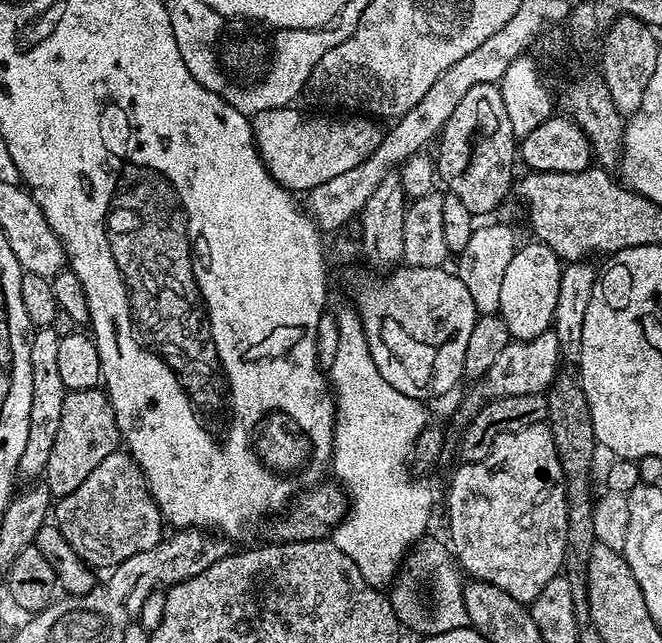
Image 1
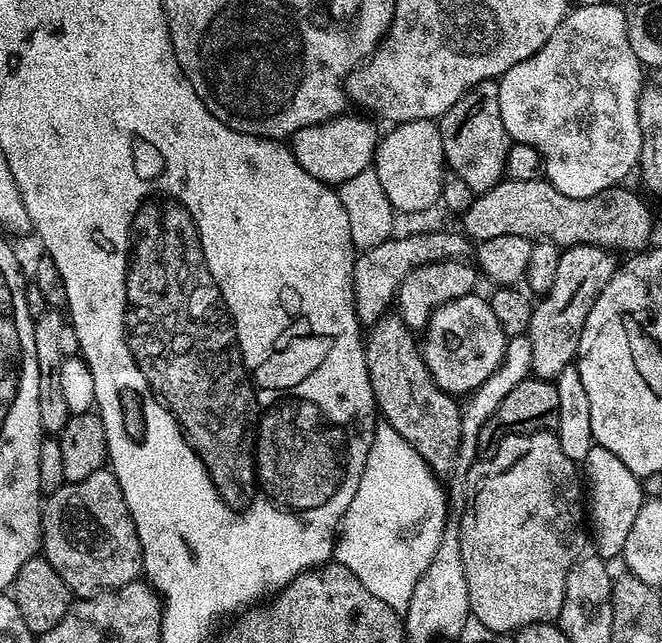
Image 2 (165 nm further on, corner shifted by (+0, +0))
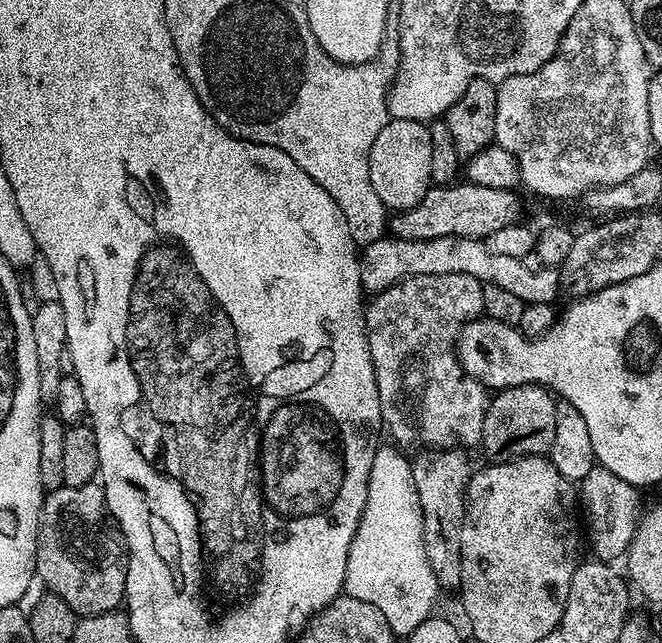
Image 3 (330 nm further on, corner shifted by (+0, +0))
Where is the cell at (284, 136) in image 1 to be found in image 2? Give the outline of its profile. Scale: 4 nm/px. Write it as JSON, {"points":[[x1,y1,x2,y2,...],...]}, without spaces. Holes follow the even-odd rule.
{"points":[[341,114,333,120,306,126,290,138,290,147,298,166,314,178,329,186,345,184,350,178,369,171,373,167,376,154,378,133,371,119,362,120,358,116]]}

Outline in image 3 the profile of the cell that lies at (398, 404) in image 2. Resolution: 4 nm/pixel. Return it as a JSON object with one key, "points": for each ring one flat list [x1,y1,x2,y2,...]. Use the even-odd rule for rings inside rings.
{"points":[[432,450,427,454,420,454,417,460,411,461,412,477,414,478,414,486,418,486,418,502,422,506,422,522,424,523,424,545,426,546,426,558,430,562,430,570,434,570,434,578,440,583,441,589,452,590,459,589,462,582,462,526,464,525,464,505,468,494,468,484,472,481,472,474,474,471,473,465,468,465,468,460,463,451,460,450]]}

